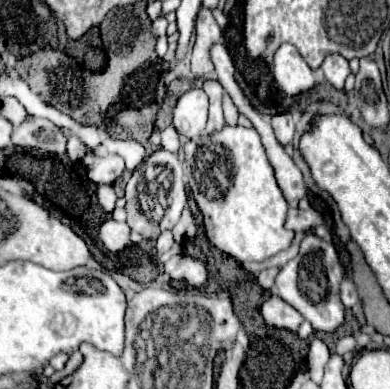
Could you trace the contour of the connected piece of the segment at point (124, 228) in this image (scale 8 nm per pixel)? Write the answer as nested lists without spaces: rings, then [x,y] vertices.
[[[108,219],[100,227],[100,241],[104,247],[112,253],[122,251],[130,245],[130,227],[126,223],[118,223],[114,219]]]

